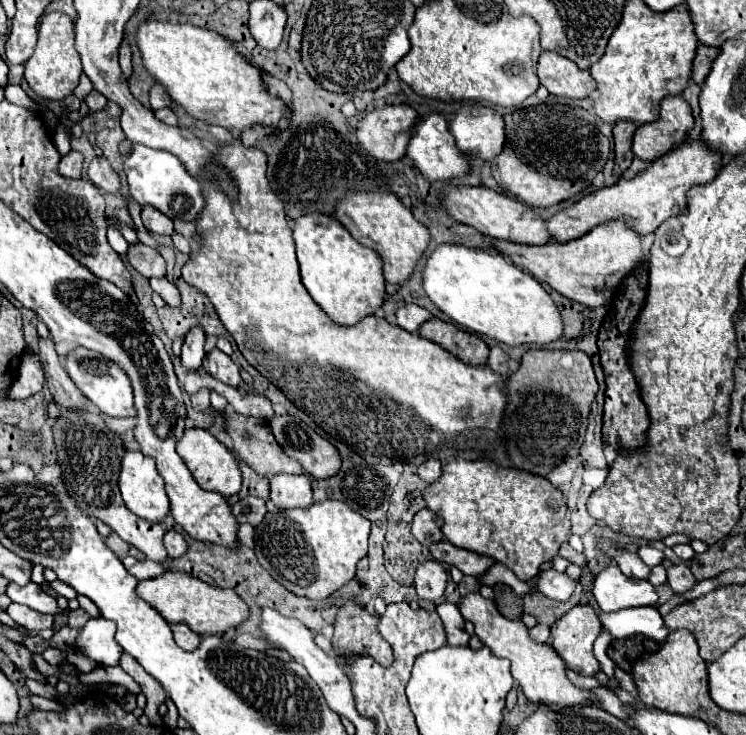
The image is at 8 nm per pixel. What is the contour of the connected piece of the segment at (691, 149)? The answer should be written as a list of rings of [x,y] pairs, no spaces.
[[[685,142],[679,148],[663,154],[653,160],[651,166],[639,172],[635,178],[621,178],[617,184],[601,188],[589,196],[583,196],[579,202],[569,208],[557,212],[547,220],[549,232],[555,242],[567,242],[587,234],[591,228],[611,222],[611,220],[627,220],[629,228],[637,234],[655,232],[667,218],[685,212],[685,200],[691,186],[711,182],[721,168],[721,156],[717,152],[709,152],[703,142]]]

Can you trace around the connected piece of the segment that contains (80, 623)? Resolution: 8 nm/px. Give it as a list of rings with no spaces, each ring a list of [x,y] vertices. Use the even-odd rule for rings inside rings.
[[[78,608],[77,610],[69,610],[67,625],[72,628],[83,627],[89,619],[90,616],[88,613],[81,608]]]

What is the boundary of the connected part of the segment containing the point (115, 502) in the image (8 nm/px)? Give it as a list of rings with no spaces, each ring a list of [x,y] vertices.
[[[91,404],[79,410],[63,410],[51,430],[57,450],[57,464],[63,470],[63,482],[77,506],[89,516],[95,516],[97,520],[105,522],[125,542],[139,548],[147,558],[155,562],[167,560],[163,548],[163,526],[145,522],[145,518],[137,518],[133,512],[127,510],[119,494],[117,480],[121,472],[121,460],[127,450],[121,436],[107,428],[107,422],[103,420],[101,412],[95,410]]]

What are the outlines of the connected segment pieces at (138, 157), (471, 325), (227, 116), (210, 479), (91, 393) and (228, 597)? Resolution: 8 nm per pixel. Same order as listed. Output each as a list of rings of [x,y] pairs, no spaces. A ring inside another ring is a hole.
[[[135,144],[131,154],[123,160],[123,170],[129,178],[129,190],[131,196],[143,206],[151,204],[165,216],[173,220],[185,220],[195,222],[205,206],[205,198],[201,194],[201,184],[197,178],[193,178],[185,166],[181,166],[181,160],[177,160],[173,154],[163,150],[153,150],[143,144]]]
[[[441,244],[427,260],[423,288],[457,324],[477,334],[491,336],[507,346],[547,346],[563,334],[561,312],[545,288],[503,256],[475,252],[461,244]]]
[[[143,22],[137,32],[137,46],[147,72],[151,72],[151,76],[167,88],[169,96],[197,120],[241,134],[253,126],[277,130],[279,122],[285,118],[287,104],[279,96],[273,98],[269,94],[263,72],[217,32],[193,24]]]
[[[191,428],[185,430],[183,438],[177,442],[177,454],[183,458],[185,466],[189,468],[189,472],[193,474],[195,482],[209,490],[209,492],[217,492],[225,498],[237,494],[241,490],[241,470],[237,466],[235,456],[231,454],[231,450],[227,450],[209,430],[203,428]]]
[[[75,348],[65,356],[65,370],[69,378],[75,382],[75,386],[107,416],[113,418],[129,418],[135,416],[137,410],[133,406],[133,388],[129,376],[123,372],[121,366],[105,358],[103,354],[97,354],[93,350]]]
[[[169,570],[157,578],[143,580],[137,586],[137,594],[143,600],[147,600],[151,606],[155,606],[159,610],[159,614],[163,618],[167,618],[167,622],[187,624],[199,636],[223,634],[225,630],[235,628],[249,618],[247,604],[233,590],[209,586],[207,582],[203,582],[195,576],[189,576],[185,572],[171,572]]]

